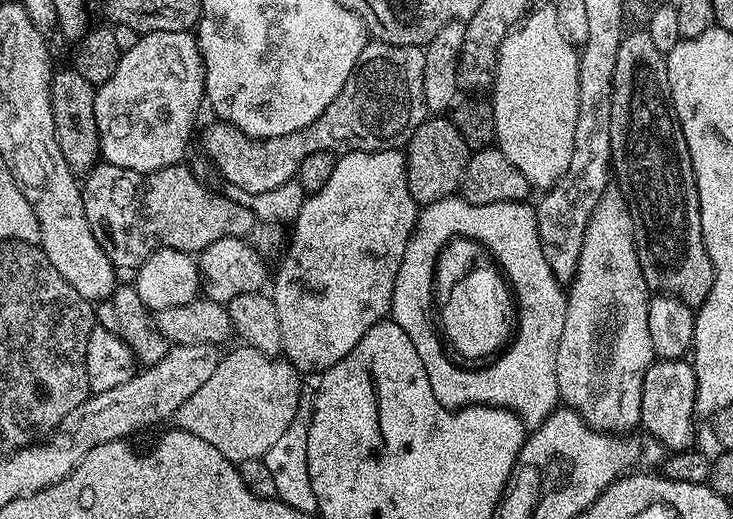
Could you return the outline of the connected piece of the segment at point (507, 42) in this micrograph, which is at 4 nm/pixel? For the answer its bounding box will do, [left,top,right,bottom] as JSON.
[490,6,580,190]

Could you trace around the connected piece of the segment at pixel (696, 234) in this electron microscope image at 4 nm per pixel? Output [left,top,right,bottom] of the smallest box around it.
[610,30,714,310]

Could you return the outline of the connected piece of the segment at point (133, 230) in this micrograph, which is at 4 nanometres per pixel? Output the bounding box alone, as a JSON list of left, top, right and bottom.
[80,162,286,270]

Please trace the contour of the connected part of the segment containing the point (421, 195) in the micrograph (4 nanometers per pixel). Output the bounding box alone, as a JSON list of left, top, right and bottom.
[406,118,470,205]

